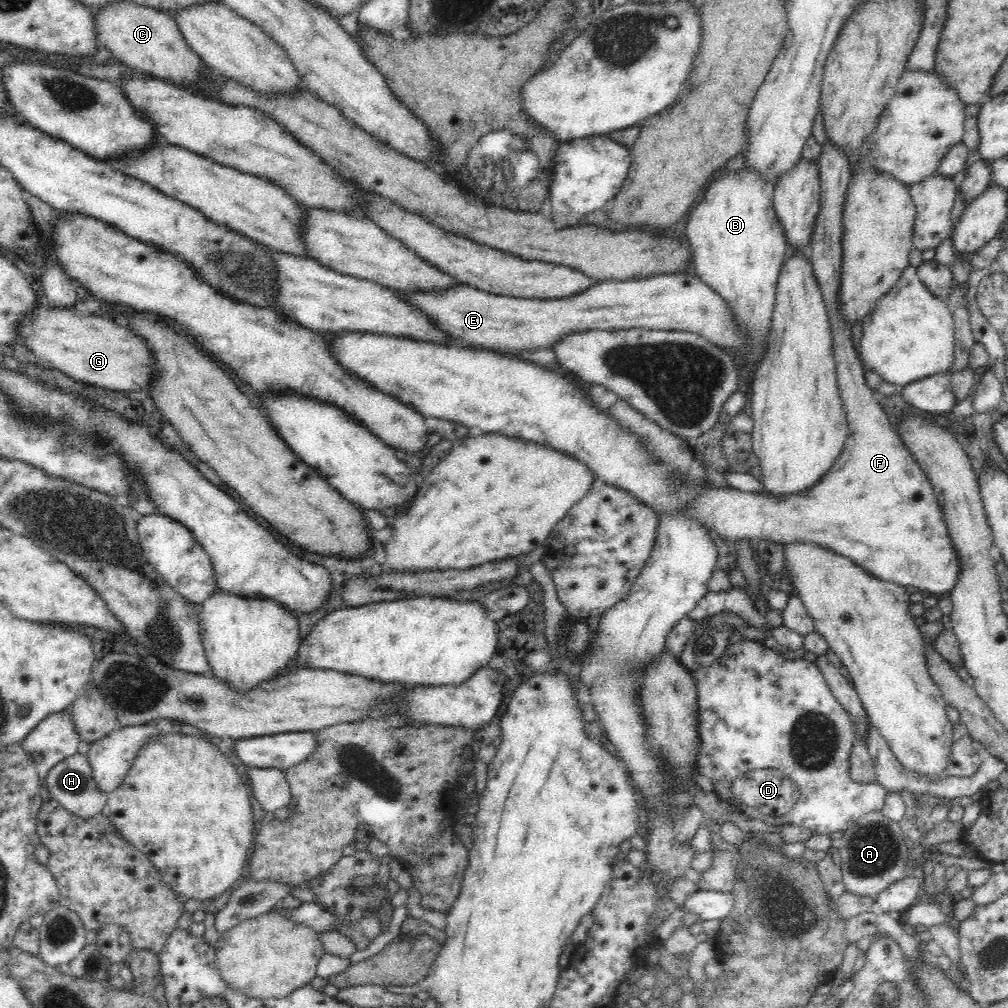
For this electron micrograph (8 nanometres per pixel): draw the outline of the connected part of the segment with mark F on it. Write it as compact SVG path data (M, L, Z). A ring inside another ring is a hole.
M826 144L823 147L822 153L818 162L818 178L820 179L820 210L818 211L815 229L811 234L811 242L807 249L807 255L810 260L810 265L812 265L812 271L814 271L814 277L816 277L816 283L818 283L818 288L823 296L823 301L826 303L827 315L829 316L829 321L831 324L831 335L833 338L833 348L834 348L834 357L836 362L836 371L838 378L838 387L840 390L841 399L843 400L844 411L846 412L847 422L848 422L848 436L846 442L844 443L841 455L835 460L835 463L832 465L832 468L822 476L821 480L814 484L811 488L802 490L798 493L789 493L785 496L774 497L764 491L764 493L754 493L754 492L744 492L736 488L731 488L730 486L726 487L716 487L712 482L699 483L692 487L688 485L684 478L681 478L679 472L671 470L667 464L663 464L661 460L655 460L651 456L651 452L647 449L647 446L643 443L643 440L639 439L639 436L635 432L630 432L624 427L620 427L620 423L614 419L614 417L604 413L602 409L590 398L588 395L588 390L580 378L574 376L569 371L554 371L552 369L546 369L536 363L530 361L524 361L518 359L512 355L500 356L500 354L494 354L494 351L485 351L482 349L472 349L470 347L462 347L457 344L436 344L435 342L426 342L425 340L414 340L413 338L406 338L404 336L390 336L389 334L376 334L375 332L328 332L324 333L324 341L328 343L329 350L333 358L337 361L337 364L351 376L355 376L359 382L364 382L368 384L371 388L374 388L377 392L382 392L394 399L400 400L402 404L406 404L423 415L425 418L444 418L444 420L452 420L452 422L458 422L458 424L464 424L468 428L472 426L478 426L482 428L482 432L492 432L500 433L509 437L514 437L520 440L530 441L534 444L546 445L554 450L563 452L564 454L572 457L573 459L579 460L581 463L584 463L584 466L588 467L588 471L592 471L592 475L596 479L602 480L605 484L618 488L623 492L628 492L629 496L638 499L640 503L648 505L652 511L656 512L658 516L663 515L664 513L669 513L670 511L676 511L676 513L682 513L682 515L690 515L690 519L694 519L696 523L704 525L706 531L714 532L716 537L721 538L726 542L734 542L736 545L743 540L751 542L752 540L764 540L772 541L772 543L778 543L782 546L789 545L792 543L810 543L812 545L818 545L832 553L838 553L852 561L856 566L862 567L869 575L872 575L880 580L890 581L893 583L898 583L900 586L916 586L918 591L921 593L932 592L932 594L942 594L943 592L948 592L954 588L956 584L956 576L960 574L960 563L958 563L958 555L952 547L952 541L950 541L950 536L948 536L948 529L946 529L946 523L942 520L942 511L940 511L940 505L934 497L934 492L928 477L924 475L924 471L920 468L920 465L916 462L916 459L912 456L912 453L906 448L906 445L902 442L901 436L896 431L897 426L893 426L888 421L888 416L882 411L880 403L878 401L878 394L868 388L866 382L864 381L863 374L863 362L861 358L858 358L856 350L852 345L852 337L850 325L842 319L842 315L838 313L838 303L836 303L836 292L840 290L840 274L842 268L842 236L843 236L843 220L842 212L844 208L844 196L846 196L846 186L848 186L848 180L850 177L850 163L848 163L848 155L841 152L839 148L835 148L832 144Z

